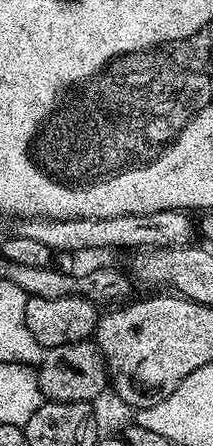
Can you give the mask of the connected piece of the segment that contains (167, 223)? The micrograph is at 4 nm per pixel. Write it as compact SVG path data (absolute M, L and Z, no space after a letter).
M164 209L156 213L128 213L124 217L78 217L76 219L21 218L16 233L48 245L52 253L60 251L102 251L105 247L149 249L151 247L188 247L196 239L196 223L184 211Z

